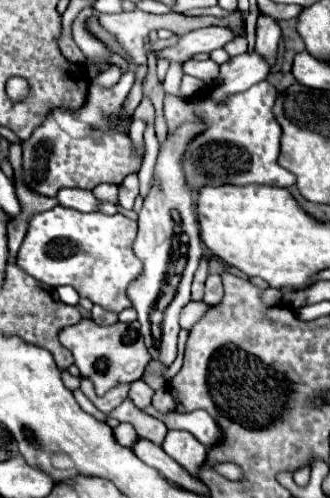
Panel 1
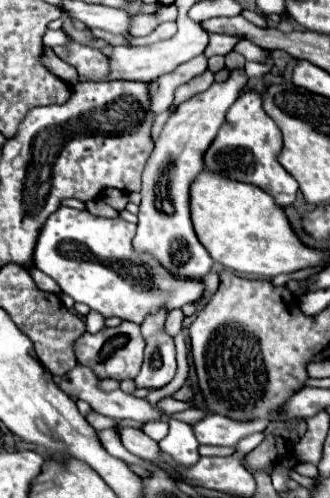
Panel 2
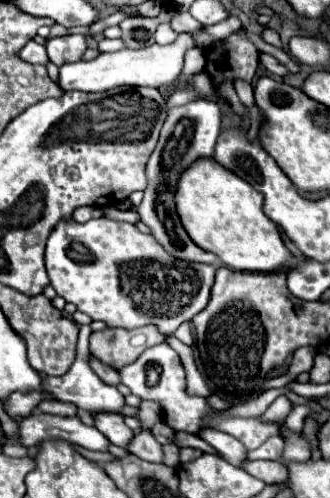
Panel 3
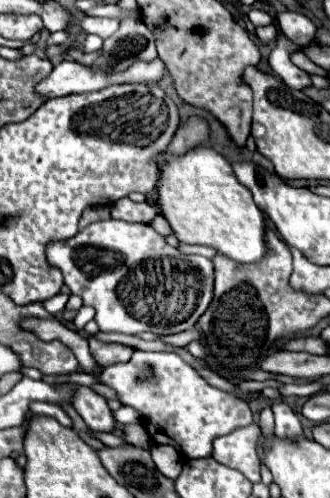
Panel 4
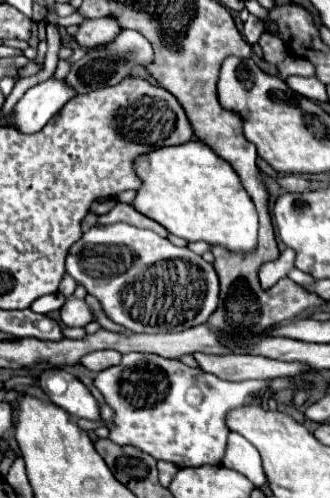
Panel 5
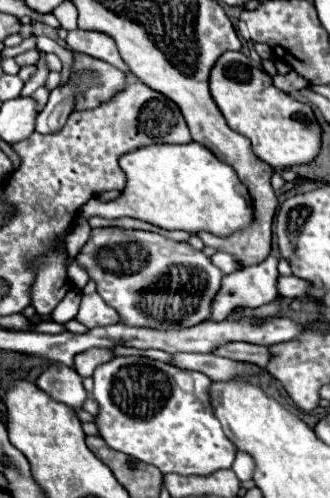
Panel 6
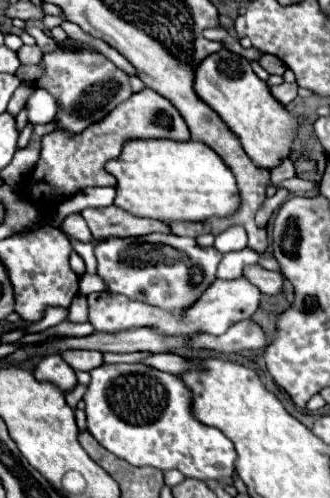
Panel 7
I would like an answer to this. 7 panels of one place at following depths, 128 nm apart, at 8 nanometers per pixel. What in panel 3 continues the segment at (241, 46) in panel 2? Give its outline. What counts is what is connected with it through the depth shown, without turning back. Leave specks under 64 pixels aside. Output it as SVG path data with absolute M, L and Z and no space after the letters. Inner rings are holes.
M260 52L258 54L258 60L260 60L260 64L268 70L268 72L272 72L272 74L278 74L278 76L284 76L284 74L288 74L288 70L286 70L286 66L282 66L274 56L270 56L270 54L264 54L264 52Z

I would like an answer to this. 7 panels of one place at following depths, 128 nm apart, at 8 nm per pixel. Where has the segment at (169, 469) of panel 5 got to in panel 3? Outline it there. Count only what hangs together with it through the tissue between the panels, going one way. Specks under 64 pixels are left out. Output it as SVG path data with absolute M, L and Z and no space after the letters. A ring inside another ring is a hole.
M174 442L164 444L164 464L174 468L178 462L180 462L180 460L178 460L178 448L174 446Z

